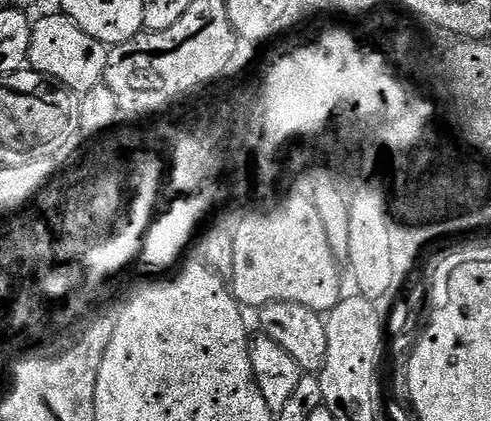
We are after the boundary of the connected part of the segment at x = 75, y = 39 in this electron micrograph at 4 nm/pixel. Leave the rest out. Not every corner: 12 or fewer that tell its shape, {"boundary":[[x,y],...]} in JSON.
{"boundary":[[71,16],[32,24],[29,67],[83,94],[106,79],[107,45]]}

